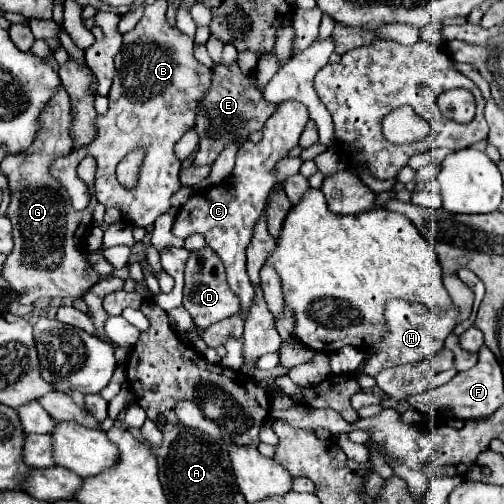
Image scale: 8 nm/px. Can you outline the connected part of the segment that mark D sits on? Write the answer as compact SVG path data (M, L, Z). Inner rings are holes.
M210 246L190 252L190 258L188 258L186 270L184 270L184 302L182 302L182 306L192 314L194 322L200 330L206 330L208 326L240 312L240 300L228 286L224 264Z

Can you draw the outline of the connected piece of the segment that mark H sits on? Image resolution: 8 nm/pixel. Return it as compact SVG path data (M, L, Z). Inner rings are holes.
M392 300L386 306L386 324L388 324L388 334L382 340L378 340L376 344L372 344L374 356L366 362L366 368L364 368L364 372L374 378L378 372L382 372L386 368L436 358L444 348L444 338L454 330L456 306L452 306L448 312L432 312L420 304Z

